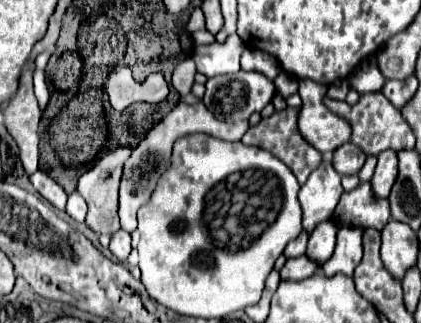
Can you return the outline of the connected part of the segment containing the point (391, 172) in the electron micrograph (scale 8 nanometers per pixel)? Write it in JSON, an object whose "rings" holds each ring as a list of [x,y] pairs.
{"rings":[[[387,149],[377,157],[375,175],[371,179],[371,189],[375,191],[375,195],[387,197],[395,183],[395,177],[397,177],[397,155],[395,151]]]}

